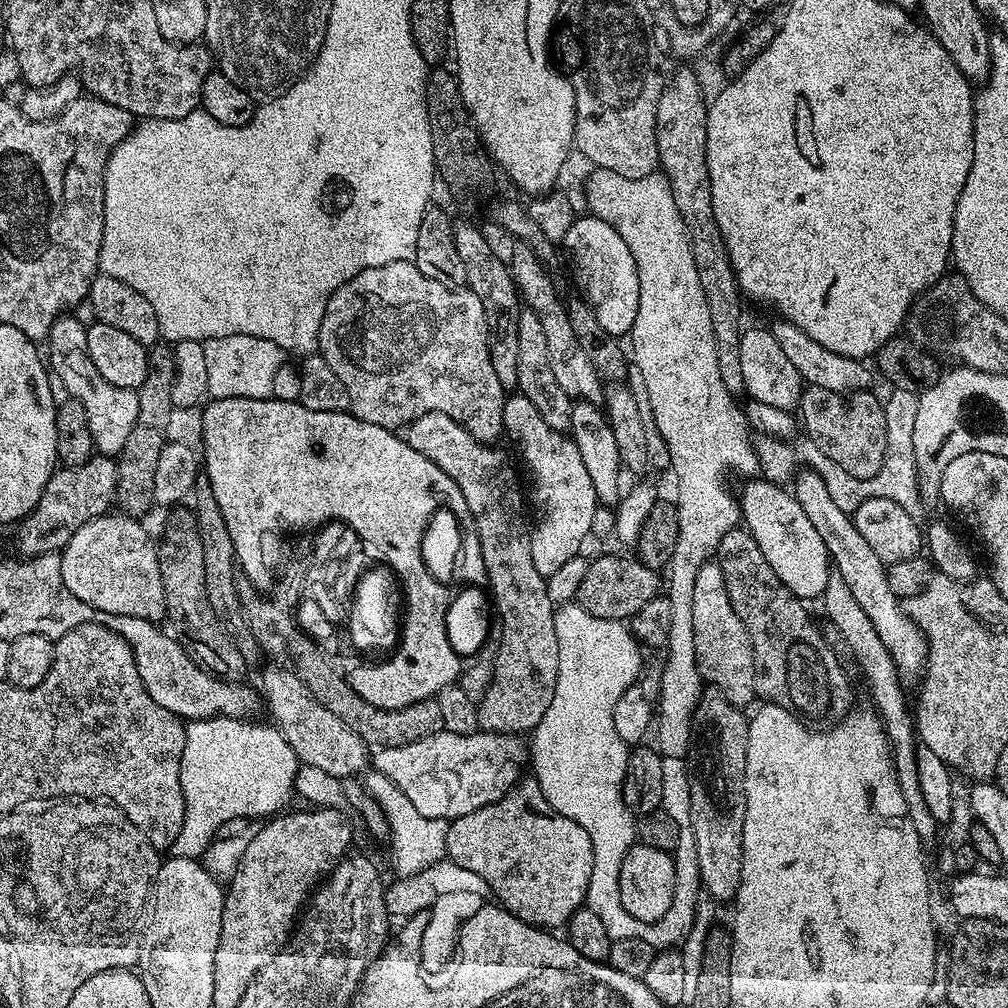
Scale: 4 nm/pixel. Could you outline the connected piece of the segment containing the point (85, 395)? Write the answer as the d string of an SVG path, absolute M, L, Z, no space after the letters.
M61 315L60 319L54 322L48 335L52 349L46 352L46 356L50 361L51 371L60 375L60 380L68 391L65 393L86 406L86 418L90 418L90 438L94 438L96 452L115 458L119 456L122 446L126 446L130 430L134 430L134 422L138 419L138 398L133 389L114 386L106 382L102 374L98 374L90 358L90 350L86 346L87 337L87 327L79 324L75 315Z

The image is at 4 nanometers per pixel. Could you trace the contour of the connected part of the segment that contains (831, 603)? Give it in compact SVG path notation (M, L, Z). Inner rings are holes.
M839 570L829 571L828 584L824 588L822 597L824 612L828 620L840 631L842 639L848 643L857 662L864 667L864 676L868 679L868 686L872 690L871 703L884 724L884 730L888 734L888 743L892 746L892 761L896 767L898 786L902 786L908 817L920 835L920 842L925 846L931 846L936 840L937 820L931 814L929 806L922 796L922 789L918 782L918 762L916 761L916 749L918 747L918 733L914 723L914 712L910 707L910 700L904 697L904 688L900 685L901 673L897 672L895 662L890 658L886 646L882 646L882 638L878 638L878 630L874 630L874 622L866 618L866 610L854 596L846 578Z

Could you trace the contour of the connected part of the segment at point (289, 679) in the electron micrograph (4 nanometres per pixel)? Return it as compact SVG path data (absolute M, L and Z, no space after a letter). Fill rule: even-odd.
M285 668L277 669L268 671L264 676L264 700L275 725L294 750L297 761L316 766L339 780L361 775L360 772L370 764L369 745L341 719L334 717L330 710L322 707L293 672Z

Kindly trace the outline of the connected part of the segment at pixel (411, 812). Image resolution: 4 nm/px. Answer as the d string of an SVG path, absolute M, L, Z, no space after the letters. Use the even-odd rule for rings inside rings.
M372 774L366 780L368 793L380 803L384 811L386 828L392 831L392 860L396 863L397 877L418 874L426 870L426 866L434 866L434 862L445 859L448 851L449 821L426 818L426 814L418 814L418 809L412 805L410 798L394 784L390 778L379 774Z

